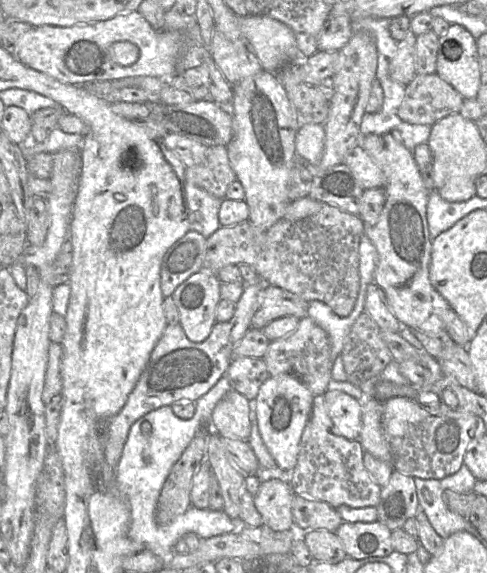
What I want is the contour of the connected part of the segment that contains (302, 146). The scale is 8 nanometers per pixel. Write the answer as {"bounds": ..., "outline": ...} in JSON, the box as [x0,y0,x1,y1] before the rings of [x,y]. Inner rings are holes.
{"bounds":[295,124,325,165],"outline":[[[301,124],[295,139],[295,152],[298,158],[313,165],[322,155],[325,131],[320,124]]]}

